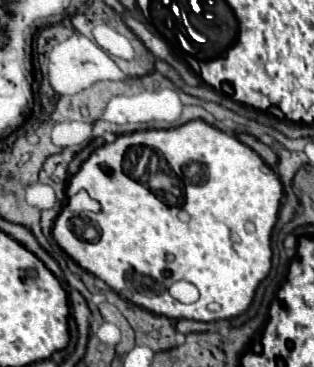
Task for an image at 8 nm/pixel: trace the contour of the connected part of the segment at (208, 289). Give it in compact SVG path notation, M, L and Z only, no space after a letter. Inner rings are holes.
M192 120L192 122L186 122L178 128L168 128L168 130L142 130L142 132L120 134L120 136L116 136L114 142L108 142L108 144L96 148L88 156L88 160L82 162L80 170L70 178L70 184L66 190L66 194L76 194L80 188L84 188L84 190L88 190L88 194L98 194L98 202L102 204L102 212L90 214L88 216L90 222L70 222L74 214L64 208L54 222L52 236L58 242L58 246L68 256L72 256L84 270L88 270L94 276L98 276L100 280L104 280L114 292L118 292L122 298L128 298L136 306L142 306L154 314L162 314L162 316L176 318L176 320L178 318L190 318L190 320L212 322L212 320L220 320L220 318L234 318L250 306L260 280L266 278L266 274L270 272L270 266L272 266L270 234L272 234L272 228L274 228L274 222L276 222L276 216L280 210L282 184L274 172L264 172L262 166L264 166L262 158L250 146L242 144L234 134L226 134L222 130L216 130L212 124L208 124L204 120ZM78 226L88 226L88 228L84 228L80 232L80 230L76 230ZM176 280L190 280L200 290L200 298L196 304L182 304L168 294L168 288Z

